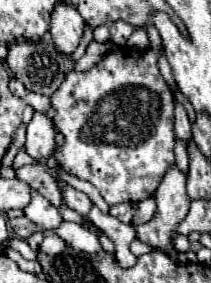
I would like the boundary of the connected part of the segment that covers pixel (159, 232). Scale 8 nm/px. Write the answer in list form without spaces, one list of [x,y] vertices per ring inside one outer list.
[[[176,164],[166,170],[156,190],[156,204],[156,216],[148,224],[136,226],[136,236],[176,258],[176,252],[172,250],[172,232],[190,206],[190,198],[186,194],[186,172],[182,172]]]

